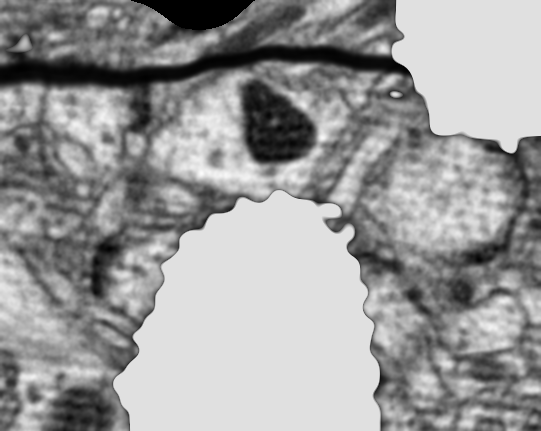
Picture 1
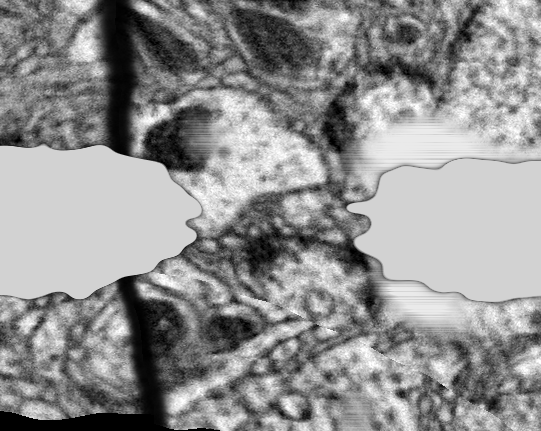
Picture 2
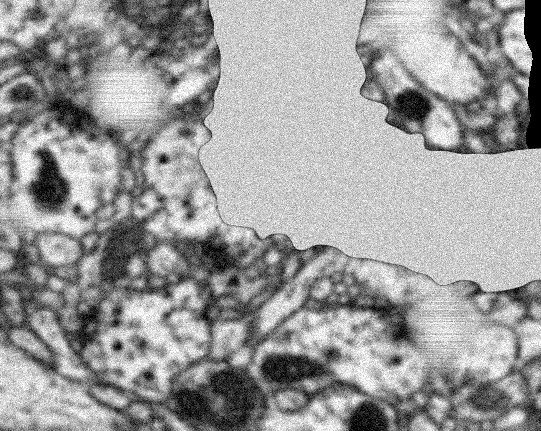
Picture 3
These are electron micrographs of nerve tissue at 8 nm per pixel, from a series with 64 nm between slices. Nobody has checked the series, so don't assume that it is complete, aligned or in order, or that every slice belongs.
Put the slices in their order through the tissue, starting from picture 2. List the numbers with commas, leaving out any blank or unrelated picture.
2, 1, 3

